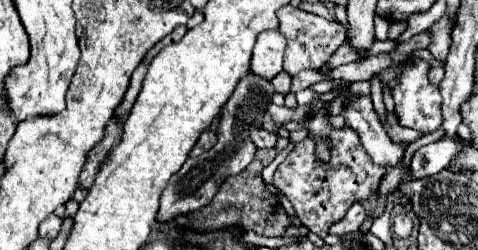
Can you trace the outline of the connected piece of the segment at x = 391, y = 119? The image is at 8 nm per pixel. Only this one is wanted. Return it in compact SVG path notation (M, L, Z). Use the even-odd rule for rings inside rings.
M388 113L388 123L392 125L392 129L390 129L390 137L392 137L392 141L400 141L400 143L412 143L412 141L416 141L418 137L420 137L420 133L416 133L414 129L406 129L406 127L400 127L398 125L398 119L396 119L396 115L394 113Z

